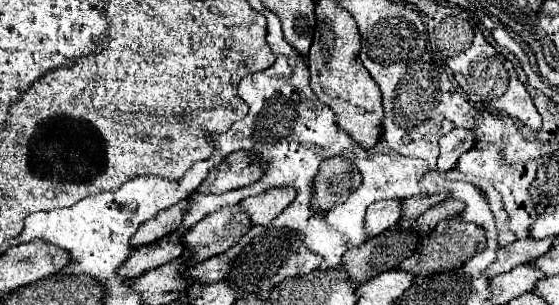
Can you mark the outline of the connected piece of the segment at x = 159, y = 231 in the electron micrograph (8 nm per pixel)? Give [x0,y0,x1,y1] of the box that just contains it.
[129,200,187,248]

